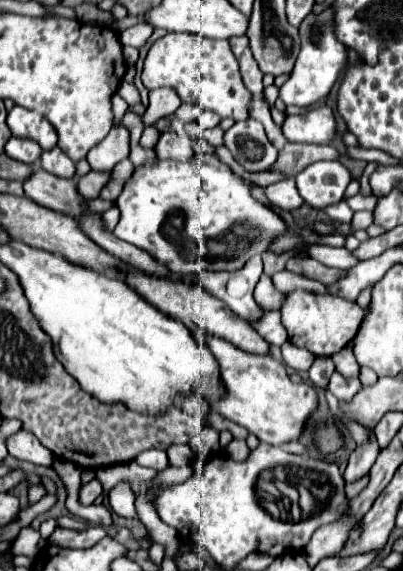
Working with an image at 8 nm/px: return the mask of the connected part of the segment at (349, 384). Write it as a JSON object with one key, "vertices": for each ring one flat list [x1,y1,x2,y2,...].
{"vertices":[[334,372,330,382,328,382,328,390,338,398,338,400,352,400,354,394,362,388,358,378,344,378,340,372]]}

